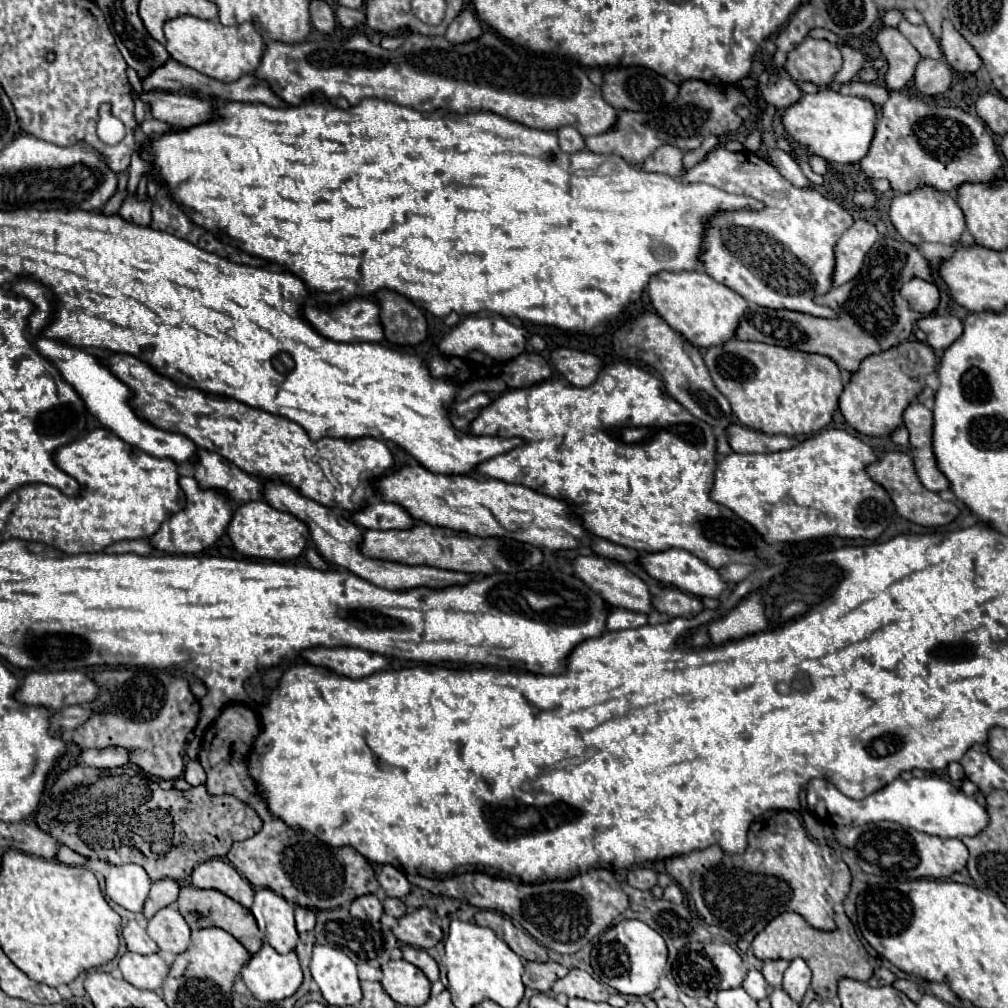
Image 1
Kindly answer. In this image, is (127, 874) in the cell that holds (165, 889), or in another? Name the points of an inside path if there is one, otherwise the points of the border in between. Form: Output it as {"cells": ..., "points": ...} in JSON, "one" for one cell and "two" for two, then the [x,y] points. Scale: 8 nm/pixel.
{"cells":"two","points":[[142,914],[142,910],[147,895],[149,894],[152,882]]}

